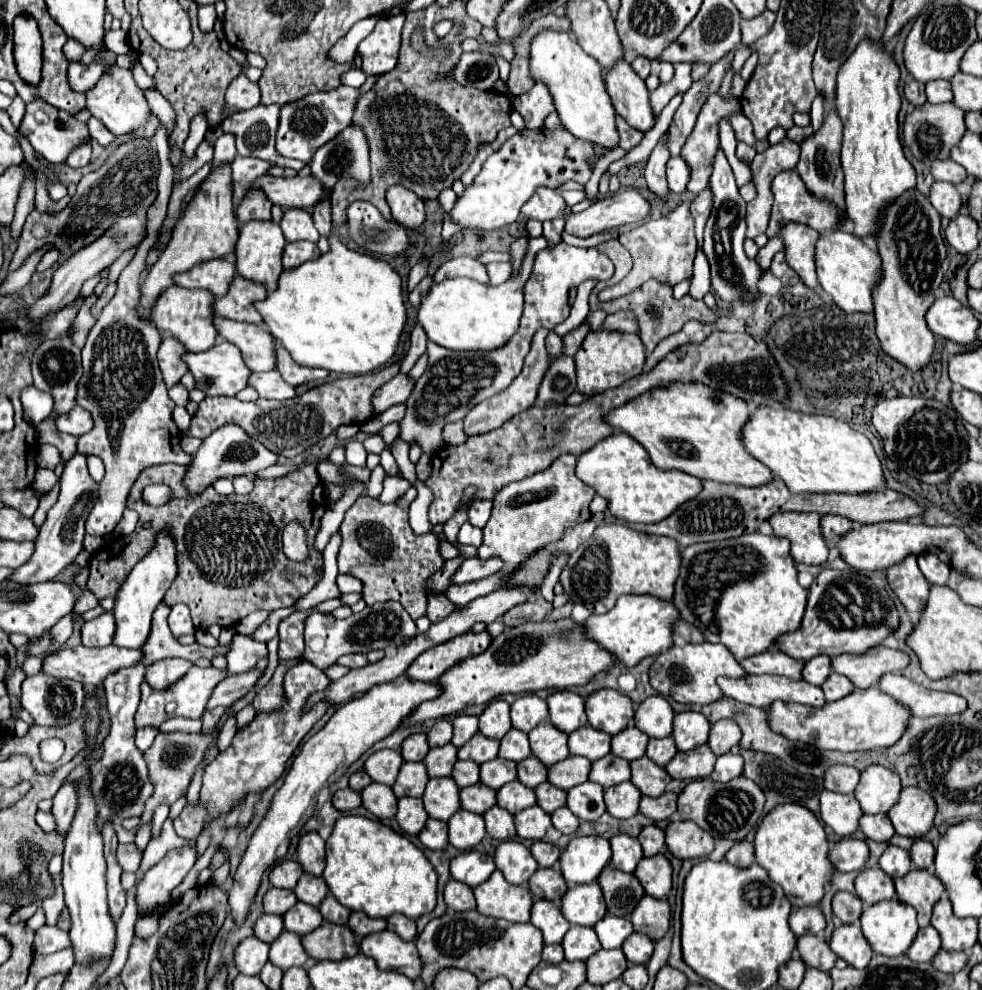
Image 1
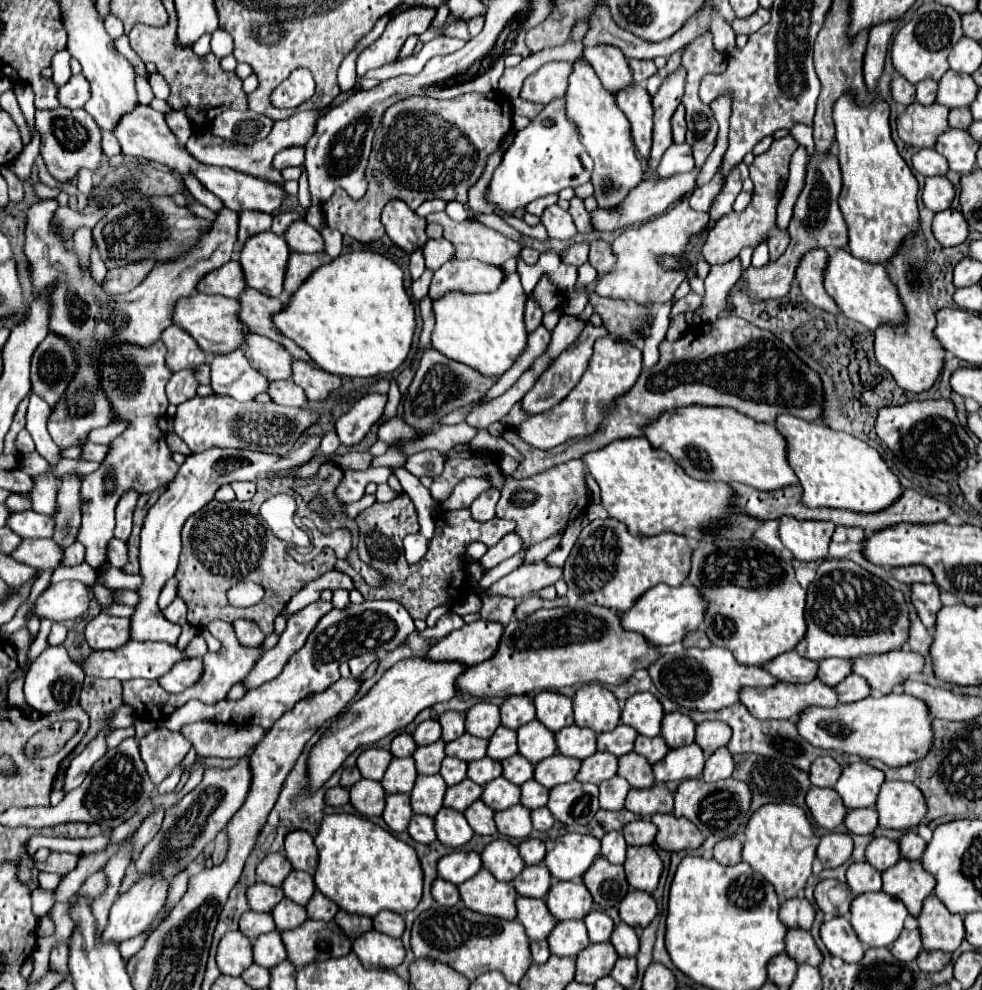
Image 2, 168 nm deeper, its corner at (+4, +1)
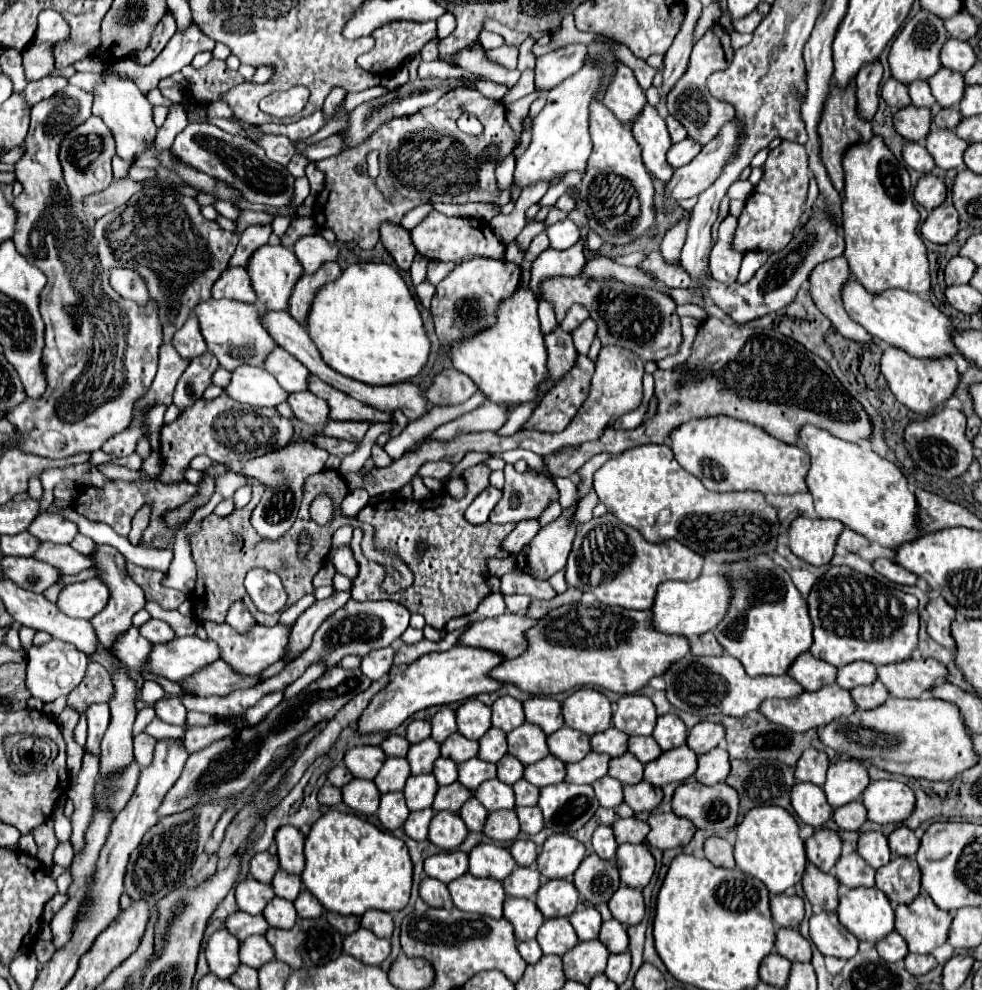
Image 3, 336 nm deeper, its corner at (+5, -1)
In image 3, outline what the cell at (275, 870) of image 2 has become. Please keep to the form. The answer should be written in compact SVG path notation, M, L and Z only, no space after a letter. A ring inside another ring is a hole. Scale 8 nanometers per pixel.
M258 852L254 854L254 858L250 860L250 872L252 876L258 880L258 882L264 882L264 884L270 884L274 874L280 870L280 862L276 858L276 854L272 852Z

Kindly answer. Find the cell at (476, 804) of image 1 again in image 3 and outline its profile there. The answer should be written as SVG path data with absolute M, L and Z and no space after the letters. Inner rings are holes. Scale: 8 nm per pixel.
M454 782L450 786L442 786L438 788L438 794L434 798L432 808L434 810L450 810L450 812L458 812L464 802L472 796L472 792L468 788L464 788L460 782Z

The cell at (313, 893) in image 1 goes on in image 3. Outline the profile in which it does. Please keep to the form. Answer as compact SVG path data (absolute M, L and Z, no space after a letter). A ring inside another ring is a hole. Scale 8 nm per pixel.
M280 870L280 874L276 874L272 880L272 888L274 888L276 896L294 902L302 890L302 882L296 874L288 874L288 872Z

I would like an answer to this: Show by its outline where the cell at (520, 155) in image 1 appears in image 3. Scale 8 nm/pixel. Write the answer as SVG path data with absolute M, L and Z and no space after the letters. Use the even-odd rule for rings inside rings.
M584 66L578 74L548 92L546 106L536 118L532 118L532 142L526 152L516 160L514 188L524 190L538 182L550 184L572 170L580 174L586 172L592 152L592 142L588 134L588 104L596 96L600 80L602 72L598 68Z

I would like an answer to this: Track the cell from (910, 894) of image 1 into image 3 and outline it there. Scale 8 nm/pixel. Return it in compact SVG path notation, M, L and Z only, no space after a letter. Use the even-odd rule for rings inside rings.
M892 858L876 872L876 888L896 904L908 904L920 894L920 868L914 858Z

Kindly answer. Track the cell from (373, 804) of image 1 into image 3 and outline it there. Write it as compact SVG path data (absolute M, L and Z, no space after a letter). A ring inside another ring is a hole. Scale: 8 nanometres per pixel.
M354 778L350 784L346 784L342 788L342 796L344 796L346 806L350 806L352 810L362 812L366 816L376 814L376 810L378 810L380 792L378 792L376 784L370 782L370 780Z

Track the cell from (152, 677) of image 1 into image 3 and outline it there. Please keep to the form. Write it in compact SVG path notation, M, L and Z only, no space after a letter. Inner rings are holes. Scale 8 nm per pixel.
M216 660L212 666L204 666L204 670L180 682L184 682L184 690L194 696L224 696L238 688L250 688L256 684L256 680L256 676L238 676L226 662Z

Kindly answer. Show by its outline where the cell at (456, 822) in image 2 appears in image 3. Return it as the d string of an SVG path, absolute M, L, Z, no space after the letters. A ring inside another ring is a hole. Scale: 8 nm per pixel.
M438 812L430 824L430 842L442 850L456 850L468 836L468 828L456 812Z

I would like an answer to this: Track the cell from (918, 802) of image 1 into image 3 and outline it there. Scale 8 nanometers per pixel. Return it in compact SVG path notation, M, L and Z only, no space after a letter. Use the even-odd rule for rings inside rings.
M896 780L870 782L862 794L862 804L868 810L868 820L876 824L902 824L916 808L914 792Z

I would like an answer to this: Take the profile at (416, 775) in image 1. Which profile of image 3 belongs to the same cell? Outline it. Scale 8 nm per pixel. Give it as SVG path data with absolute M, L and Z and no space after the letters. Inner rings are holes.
M388 758L380 768L378 776L374 778L374 784L382 794L398 792L404 788L408 776L410 776L410 766L406 758Z

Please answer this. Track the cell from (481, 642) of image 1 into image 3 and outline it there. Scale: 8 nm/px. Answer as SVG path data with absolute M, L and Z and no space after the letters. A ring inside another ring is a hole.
M502 614L496 618L476 620L462 632L458 644L490 650L500 658L504 656L504 660L510 660L526 650L524 632L534 624L536 620L518 614Z

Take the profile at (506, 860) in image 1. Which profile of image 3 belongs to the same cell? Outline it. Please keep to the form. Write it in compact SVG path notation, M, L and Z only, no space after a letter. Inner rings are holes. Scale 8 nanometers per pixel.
M478 844L470 854L470 868L468 872L478 878L494 878L504 880L516 868L512 854L496 844Z

